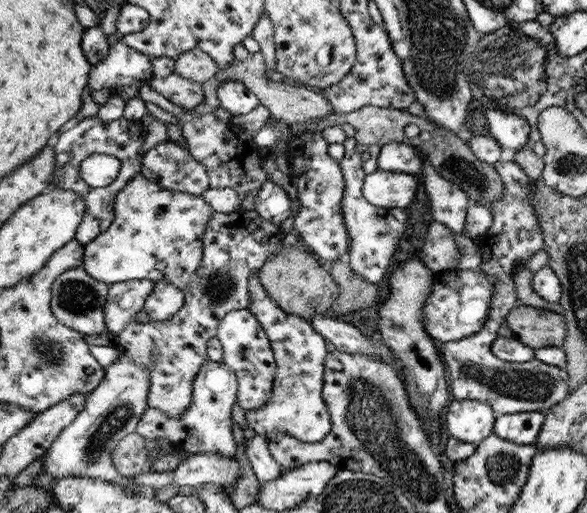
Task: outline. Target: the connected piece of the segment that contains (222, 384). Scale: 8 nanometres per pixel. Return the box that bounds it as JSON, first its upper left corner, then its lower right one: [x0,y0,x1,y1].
[136,361,239,457]

